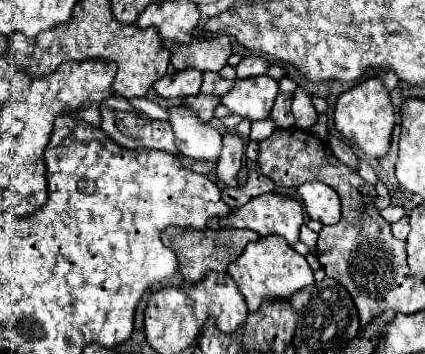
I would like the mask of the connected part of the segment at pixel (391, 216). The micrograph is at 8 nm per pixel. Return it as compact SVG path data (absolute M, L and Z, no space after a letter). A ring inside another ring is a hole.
M387 206L385 210L381 210L381 216L389 222L389 224L395 224L397 220L401 220L405 216L403 208L401 206Z

